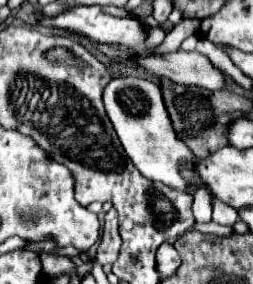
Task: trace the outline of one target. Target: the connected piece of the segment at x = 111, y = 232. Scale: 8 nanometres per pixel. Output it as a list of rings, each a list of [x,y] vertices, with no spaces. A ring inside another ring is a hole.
[[[112,208],[110,212],[106,212],[104,216],[104,228],[102,228],[102,236],[100,236],[100,244],[98,244],[98,252],[96,252],[96,260],[100,264],[112,264],[118,258],[118,250],[120,250],[120,234],[118,234],[118,214]]]

